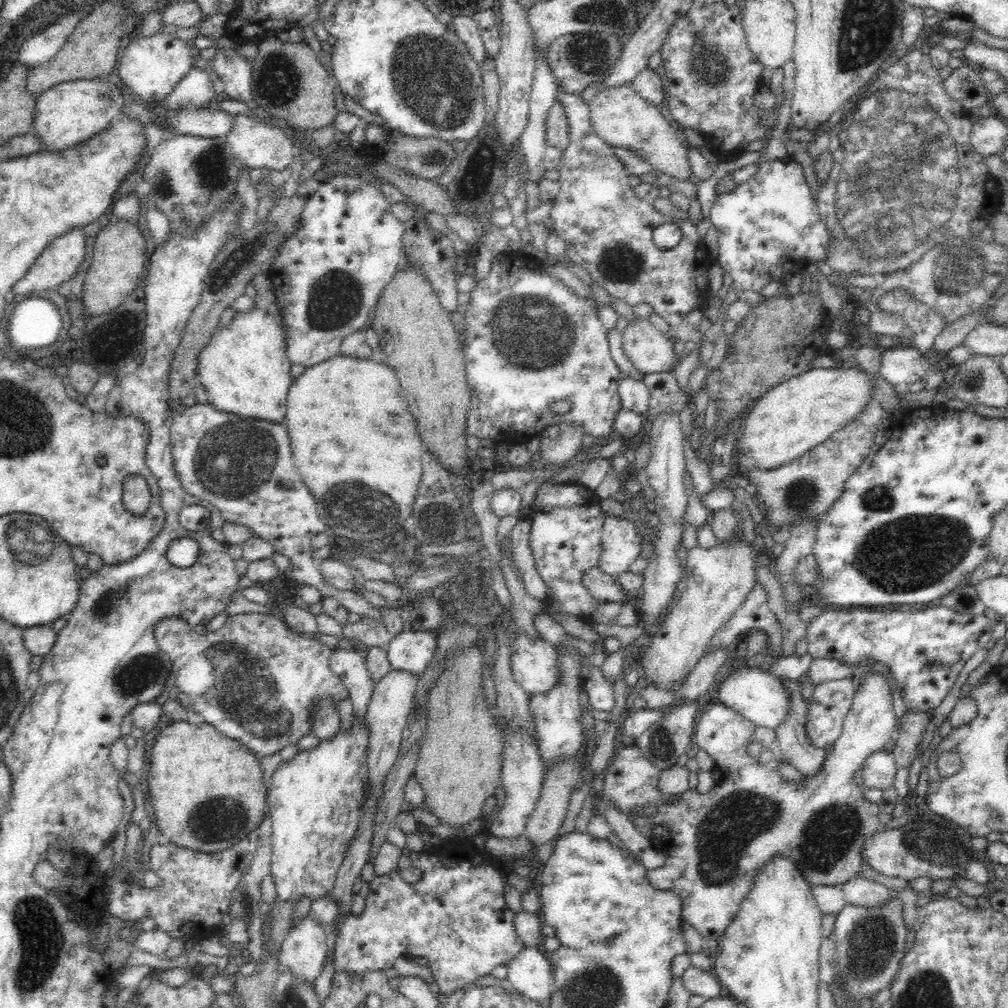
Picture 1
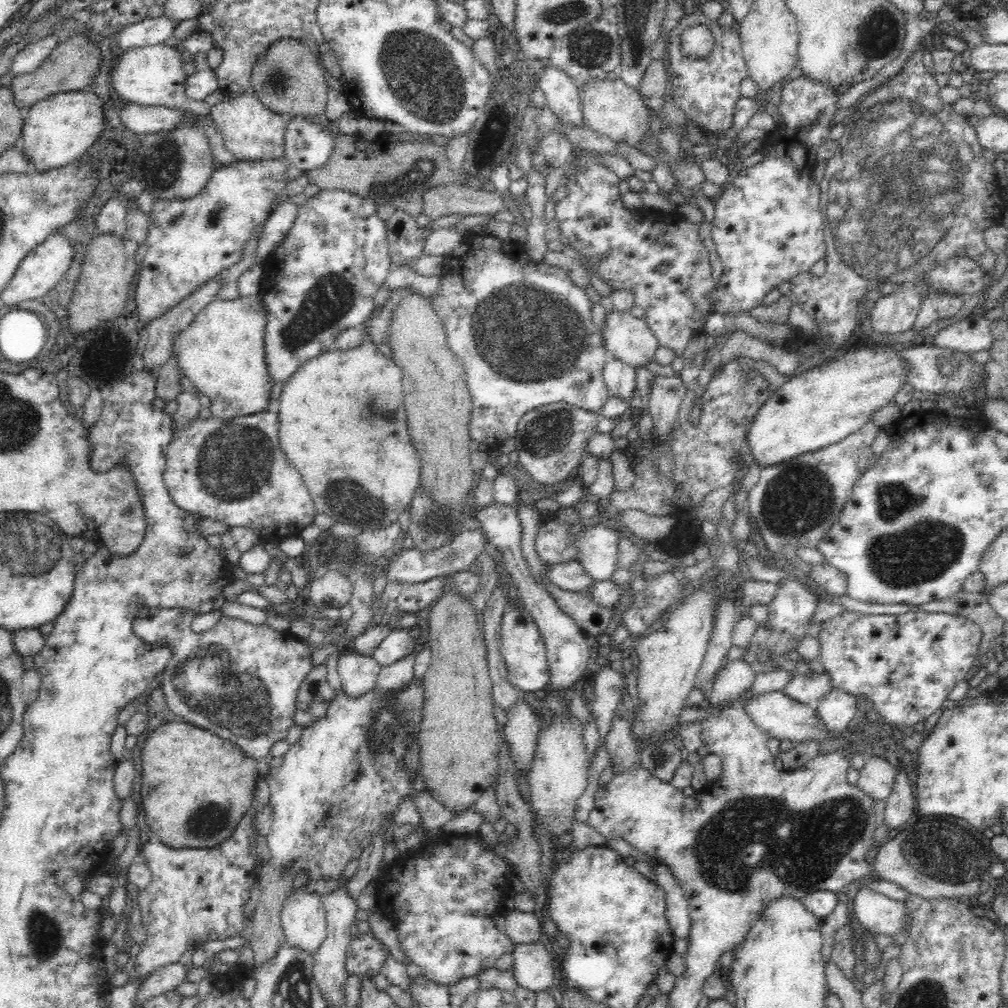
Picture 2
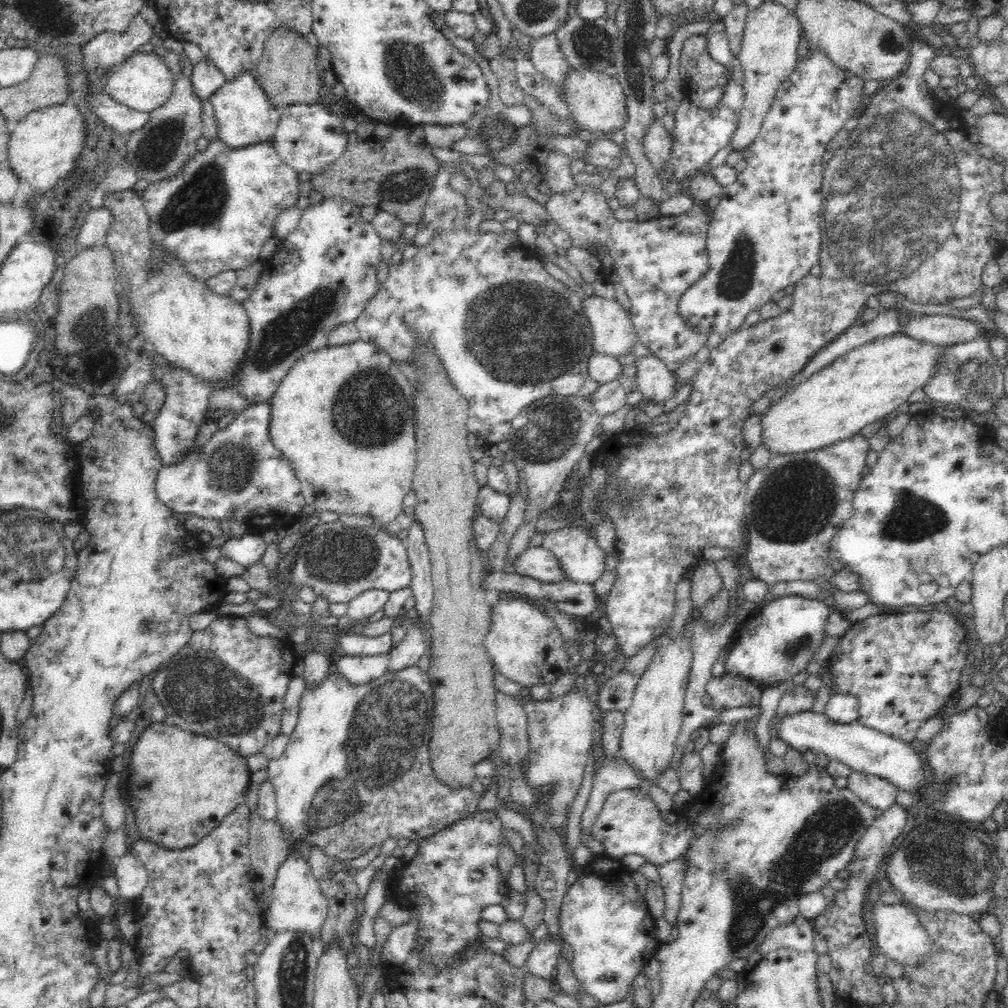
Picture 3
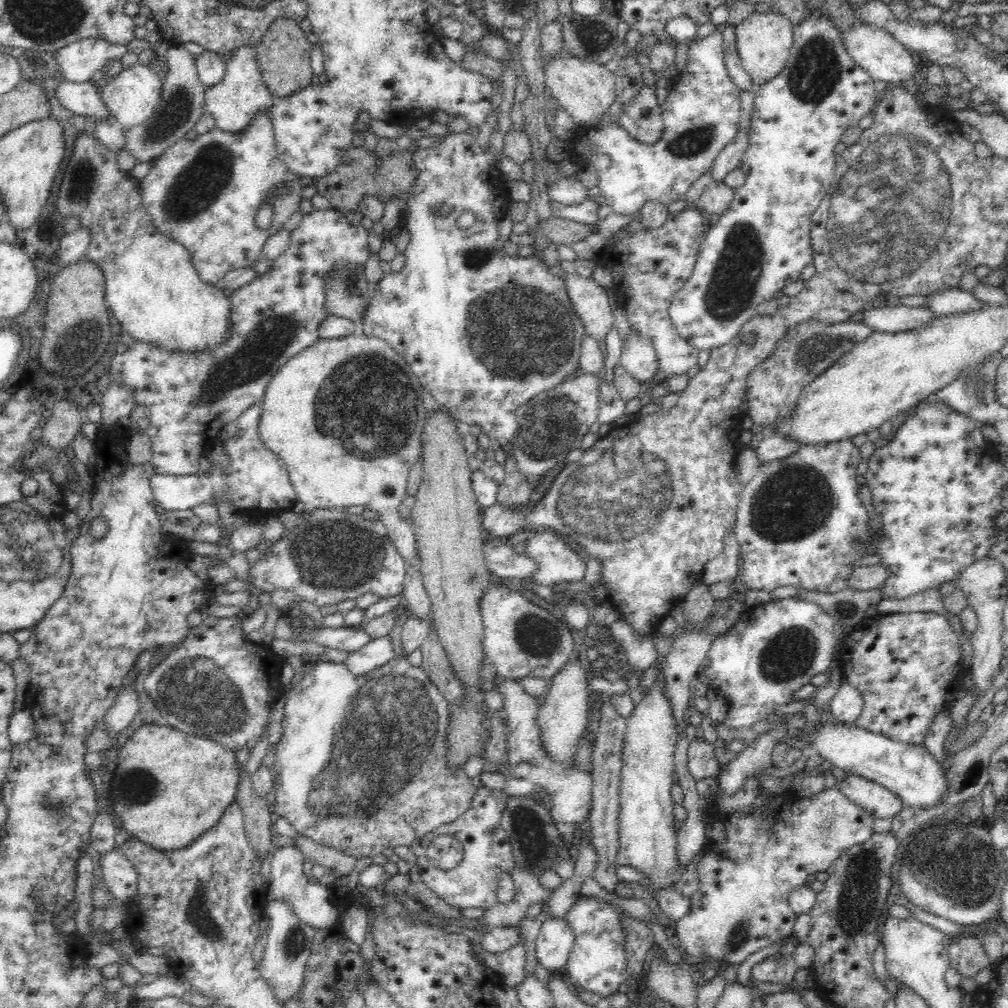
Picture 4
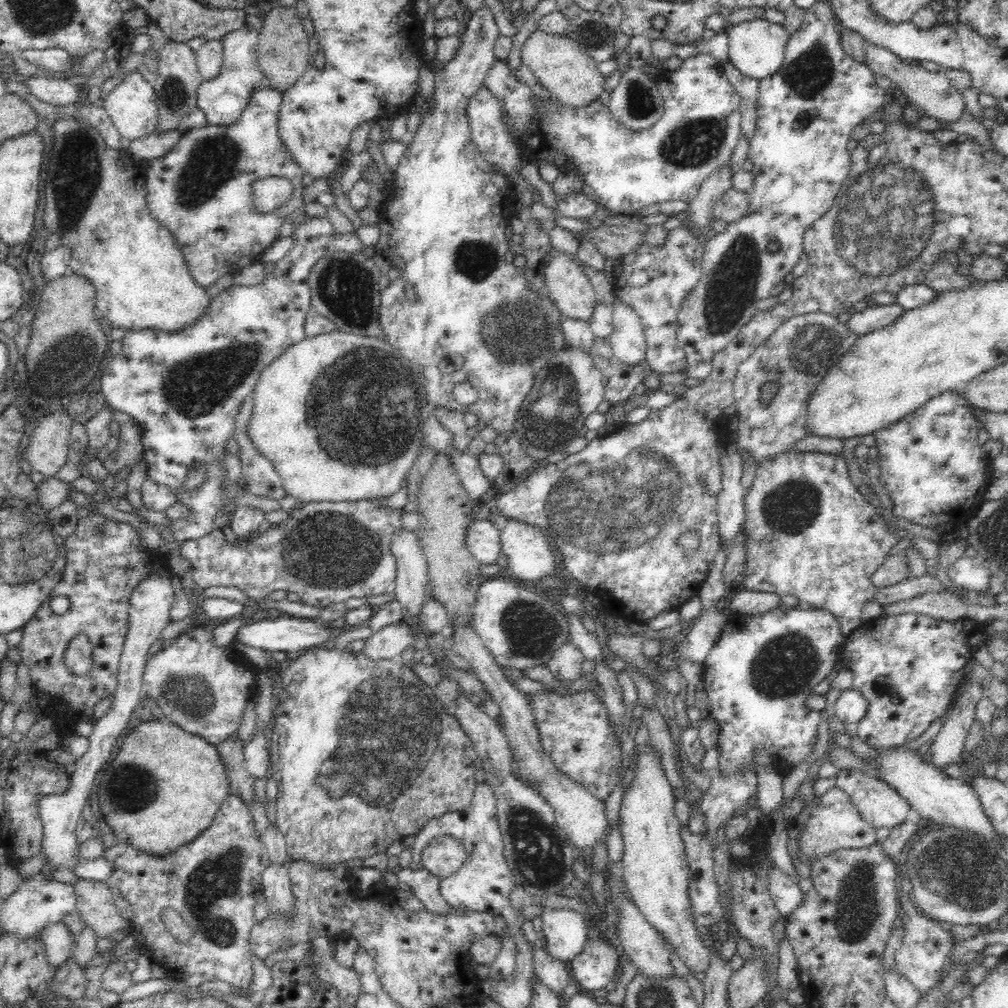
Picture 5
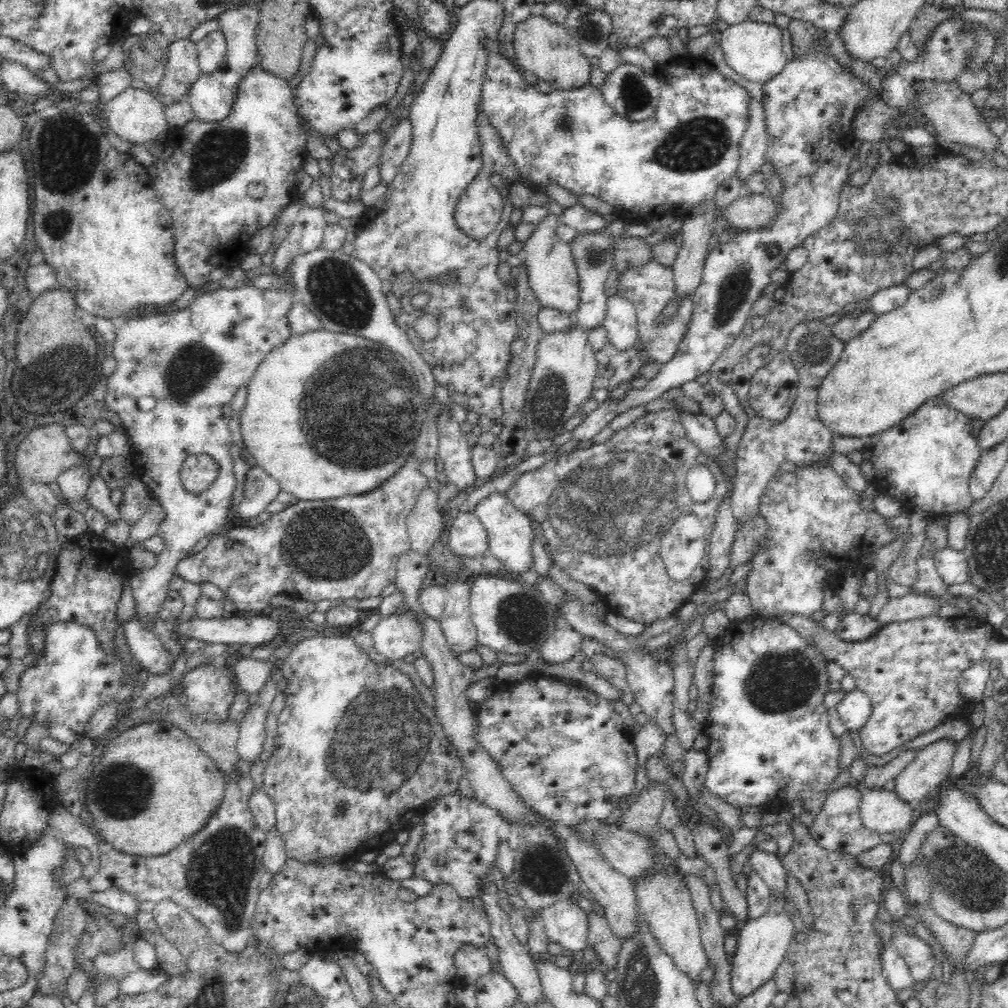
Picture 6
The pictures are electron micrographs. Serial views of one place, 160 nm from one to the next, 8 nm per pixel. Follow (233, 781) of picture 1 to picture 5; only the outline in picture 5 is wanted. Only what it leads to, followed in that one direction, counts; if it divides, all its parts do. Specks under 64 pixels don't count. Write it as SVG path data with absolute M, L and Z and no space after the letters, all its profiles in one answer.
M159 716L154 720L148 720L145 718L140 724L138 724L138 726L135 726L132 731L126 732L122 737L120 744L116 747L114 758L112 759L112 772L108 774L108 780L116 780L116 782L120 784L122 792L120 792L120 796L117 797L110 796L110 792L108 792L108 794L106 794L106 792L100 792L100 804L98 804L98 806L100 806L103 821L114 834L117 842L130 843L130 845L136 847L136 849L151 855L165 855L179 845L192 842L198 834L203 830L206 830L207 826L210 826L210 823L214 820L222 801L230 792L224 765L222 765L222 759L220 759L219 751L214 745L211 742L208 742L205 738L187 733L172 720L165 719L163 716Z

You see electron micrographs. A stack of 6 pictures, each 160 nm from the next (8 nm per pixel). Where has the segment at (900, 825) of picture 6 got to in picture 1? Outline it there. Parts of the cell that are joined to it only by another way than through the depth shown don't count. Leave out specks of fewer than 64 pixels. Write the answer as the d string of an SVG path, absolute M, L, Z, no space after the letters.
M888 750L874 752L862 764L862 787L879 788L881 791L893 786L896 774L896 764L893 754Z

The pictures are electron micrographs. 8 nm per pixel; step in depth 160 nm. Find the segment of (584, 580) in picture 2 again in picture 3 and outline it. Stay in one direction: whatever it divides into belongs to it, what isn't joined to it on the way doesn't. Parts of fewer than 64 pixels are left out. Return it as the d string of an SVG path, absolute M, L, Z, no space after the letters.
M540 547L528 548L518 559L515 559L514 573L531 576L544 582L560 582L566 579L566 575L558 568L558 564L558 560L548 550Z

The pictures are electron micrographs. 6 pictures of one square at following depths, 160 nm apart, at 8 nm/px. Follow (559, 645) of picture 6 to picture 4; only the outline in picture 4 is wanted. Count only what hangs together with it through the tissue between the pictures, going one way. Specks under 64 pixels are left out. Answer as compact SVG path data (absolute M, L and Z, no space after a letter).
M577 655L552 676L550 690L545 693L536 717L545 752L548 752L548 756L552 757L556 763L560 763L566 768L571 766L571 759L578 748L578 738L582 736L584 726L586 726L586 712L591 705L592 696L586 689L588 672L581 665L582 659L582 655Z

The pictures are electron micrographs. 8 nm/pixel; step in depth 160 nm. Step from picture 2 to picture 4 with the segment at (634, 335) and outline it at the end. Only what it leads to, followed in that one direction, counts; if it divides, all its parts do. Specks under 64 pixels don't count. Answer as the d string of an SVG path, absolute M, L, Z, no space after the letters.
M561 261L559 271L564 272L562 289L566 291L566 297L582 321L585 332L601 342L610 324L615 322L605 289L592 278L578 275L575 261Z

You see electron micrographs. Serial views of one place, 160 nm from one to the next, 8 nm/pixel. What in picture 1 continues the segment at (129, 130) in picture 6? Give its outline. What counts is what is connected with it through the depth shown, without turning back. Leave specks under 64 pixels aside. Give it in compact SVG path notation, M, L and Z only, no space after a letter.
M135 33L134 39L125 47L124 56L120 58L117 81L124 83L133 90L139 100L148 105L158 101L162 102L173 92L182 77L190 72L193 68L192 62L190 47L186 44L186 39L182 39L180 35L157 34L150 38L138 38Z

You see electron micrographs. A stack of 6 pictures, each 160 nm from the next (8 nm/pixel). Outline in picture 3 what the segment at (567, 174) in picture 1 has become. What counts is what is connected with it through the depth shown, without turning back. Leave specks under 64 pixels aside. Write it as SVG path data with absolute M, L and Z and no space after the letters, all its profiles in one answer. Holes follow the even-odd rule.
M556 32L534 39L530 52L533 66L544 77L550 79L562 95L563 80L566 79L571 67L564 57ZM578 185L570 192L552 194L545 207L552 220L570 235L574 246L585 248L590 254L599 257L604 278L612 283L620 283L625 288L630 302L628 318L634 325L636 338L648 347L652 355L665 362L665 365L674 372L702 350L707 336L688 327L678 315L678 298L708 270L706 240L709 219L700 203L695 202L692 208L678 216L660 215L644 224L638 224L634 219L620 222L614 217L612 209L608 207L608 201L600 193L599 188Z

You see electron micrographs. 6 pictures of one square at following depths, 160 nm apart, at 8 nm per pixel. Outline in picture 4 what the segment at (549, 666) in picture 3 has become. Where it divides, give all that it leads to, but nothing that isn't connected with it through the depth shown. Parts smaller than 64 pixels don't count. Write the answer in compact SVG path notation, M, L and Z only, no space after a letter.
M502 584L493 586L482 594L479 606L484 626L482 646L485 656L500 676L516 681L528 675L552 679L566 662L577 656L572 650L574 638L570 627L526 599L520 591Z

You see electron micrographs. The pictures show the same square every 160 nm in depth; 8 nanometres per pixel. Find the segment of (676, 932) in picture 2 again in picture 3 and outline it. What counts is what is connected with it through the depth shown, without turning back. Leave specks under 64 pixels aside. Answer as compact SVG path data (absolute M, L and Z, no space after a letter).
M685 854L657 867L663 887L665 909L663 914L675 929L676 916L680 908L683 880L687 869Z

